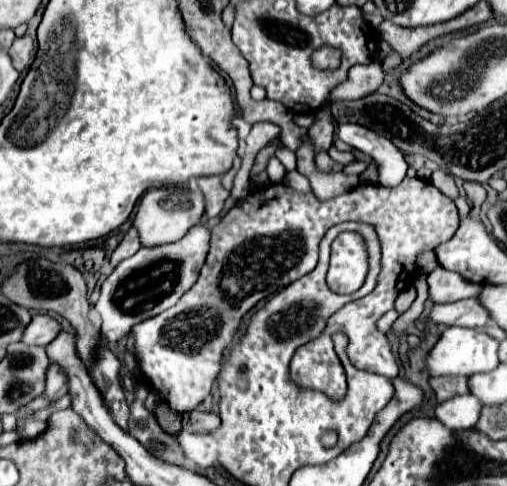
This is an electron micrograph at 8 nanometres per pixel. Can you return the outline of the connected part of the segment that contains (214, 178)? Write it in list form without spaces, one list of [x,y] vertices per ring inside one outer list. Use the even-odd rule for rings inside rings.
[[[211,175],[211,177],[199,177],[197,185],[205,195],[205,215],[217,217],[223,209],[225,199],[229,197],[229,191],[225,191],[225,187],[221,185],[221,177],[223,175]]]

